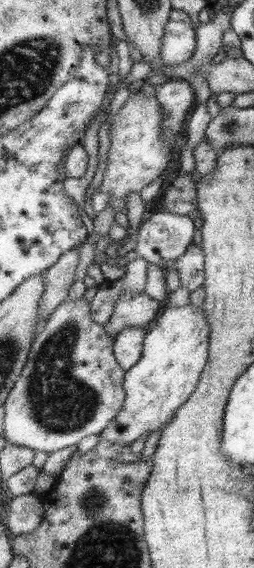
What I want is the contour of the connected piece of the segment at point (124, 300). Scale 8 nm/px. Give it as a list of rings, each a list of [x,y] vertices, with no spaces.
[[[123,289],[115,299],[111,317],[103,324],[105,333],[115,339],[123,328],[135,327],[147,332],[163,306],[164,304],[141,291]]]

